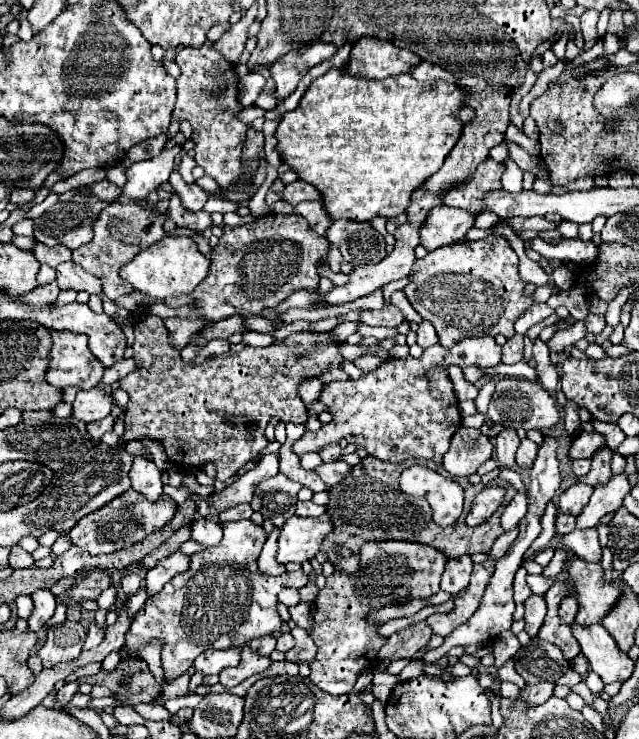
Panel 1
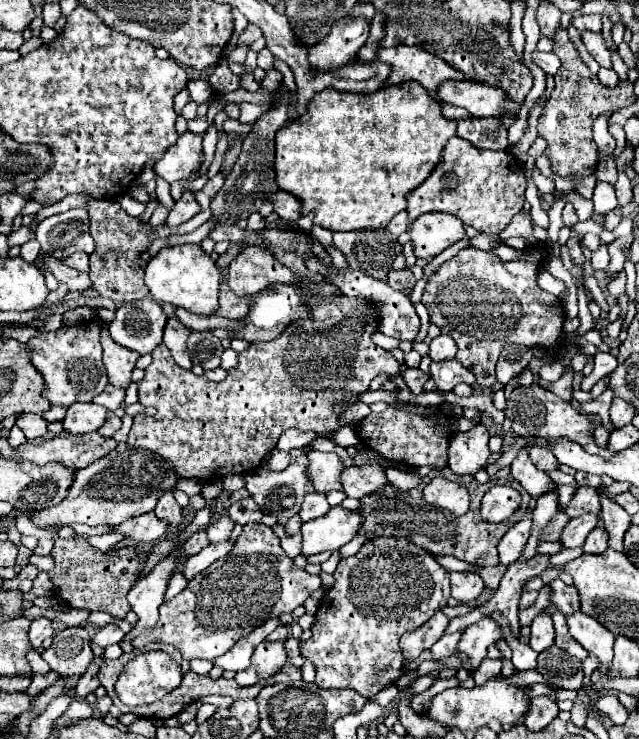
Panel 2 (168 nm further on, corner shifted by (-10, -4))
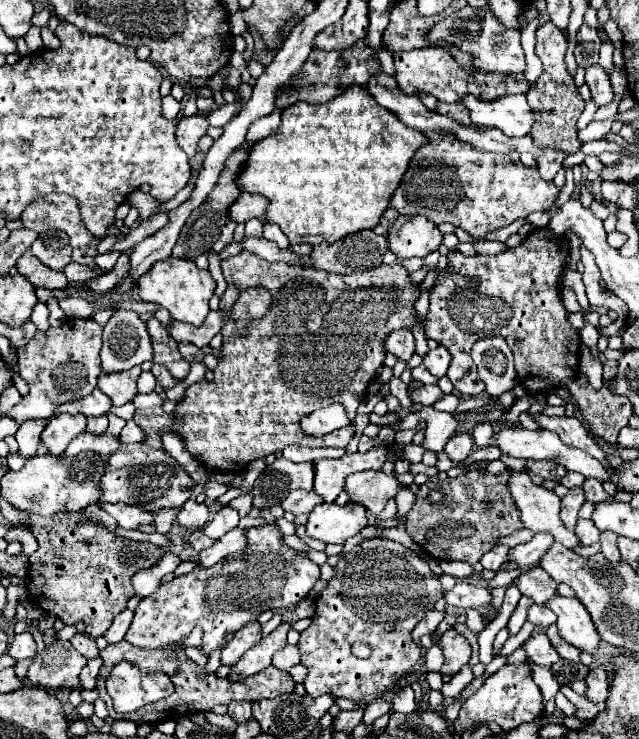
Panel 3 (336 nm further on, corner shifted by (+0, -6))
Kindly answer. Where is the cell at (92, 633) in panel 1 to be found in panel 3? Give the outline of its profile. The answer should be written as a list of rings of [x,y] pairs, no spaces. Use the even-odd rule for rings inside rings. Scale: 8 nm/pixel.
[[[124,610],[124,612],[120,612],[118,614],[118,618],[112,622],[112,626],[108,628],[108,632],[104,634],[104,638],[112,644],[112,642],[120,642],[120,640],[124,640],[124,636],[126,636],[126,632],[128,632],[128,628],[130,628],[130,622],[132,622],[132,618],[134,618],[134,612],[132,610]]]

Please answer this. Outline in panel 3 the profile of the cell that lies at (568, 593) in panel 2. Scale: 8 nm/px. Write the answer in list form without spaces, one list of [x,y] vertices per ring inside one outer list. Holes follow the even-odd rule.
[[[534,566],[528,572],[520,574],[514,580],[514,586],[528,598],[532,598],[536,604],[544,604],[546,600],[550,600],[550,596],[556,594],[558,584],[546,574],[542,572],[542,568]]]

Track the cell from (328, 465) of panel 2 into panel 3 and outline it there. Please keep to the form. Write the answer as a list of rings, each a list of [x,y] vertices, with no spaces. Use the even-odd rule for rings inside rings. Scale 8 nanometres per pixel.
[[[372,448],[366,454],[346,454],[338,460],[316,460],[316,480],[314,492],[324,498],[324,502],[334,502],[344,490],[344,482],[350,474],[364,470],[382,470],[386,462],[386,448]]]

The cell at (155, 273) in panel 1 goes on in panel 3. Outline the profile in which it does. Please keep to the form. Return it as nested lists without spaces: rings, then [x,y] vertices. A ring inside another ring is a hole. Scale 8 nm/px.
[[[168,258],[154,264],[154,268],[150,268],[150,272],[146,272],[138,280],[138,294],[144,302],[154,302],[158,306],[164,306],[174,320],[188,322],[192,326],[202,326],[204,318],[208,316],[210,312],[208,300],[212,298],[214,288],[216,282],[210,270],[200,270],[194,262],[178,258]]]

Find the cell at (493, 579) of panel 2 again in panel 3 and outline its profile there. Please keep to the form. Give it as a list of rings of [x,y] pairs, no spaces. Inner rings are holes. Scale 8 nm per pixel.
[[[440,562],[440,568],[444,574],[450,574],[454,578],[468,578],[474,574],[474,568],[462,562]]]

